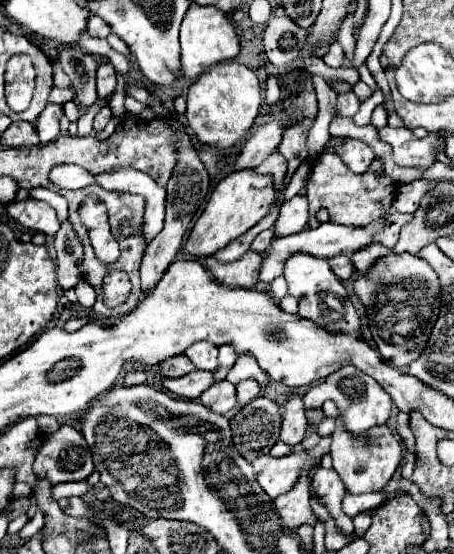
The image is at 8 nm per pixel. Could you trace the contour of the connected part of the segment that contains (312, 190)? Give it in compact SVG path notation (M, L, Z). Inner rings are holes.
M325 149L317 161L313 163L313 173L307 181L307 199L309 199L309 227L317 227L321 221L317 219L317 211L319 209L327 209L329 213L329 221L331 223L341 223L341 225L367 225L377 217L383 217L387 211L379 205L389 205L395 197L395 181L383 175L383 167L381 161L375 159L369 167L369 171L355 175L343 161L341 157L331 151ZM377 175L381 175L381 179L375 179Z

